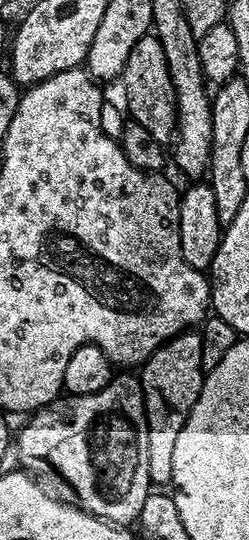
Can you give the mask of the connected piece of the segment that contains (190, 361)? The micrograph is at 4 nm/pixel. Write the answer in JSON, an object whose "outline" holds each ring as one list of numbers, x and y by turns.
{"outline":[[199,331,180,332,174,339,168,340,145,360,139,369,140,389,144,395,144,413,146,414,146,454,150,462,150,478,153,485,168,486,172,482,174,470,174,446,198,394,202,390,205,378,202,366,202,342]]}

